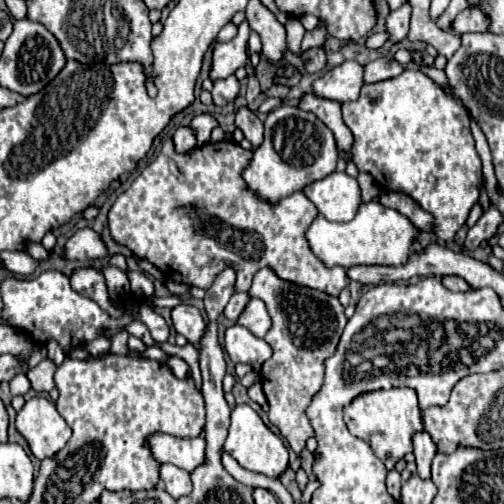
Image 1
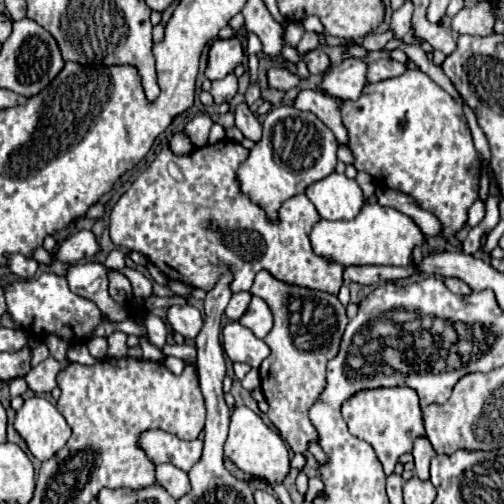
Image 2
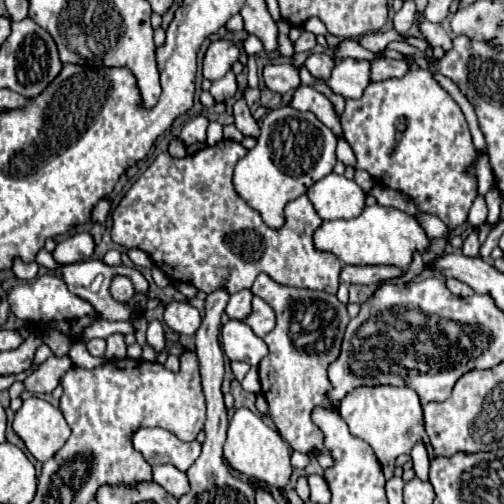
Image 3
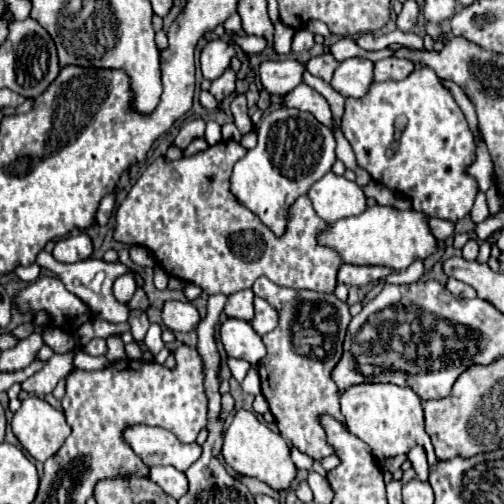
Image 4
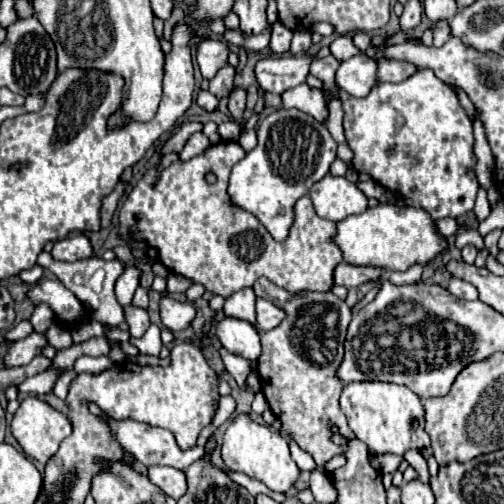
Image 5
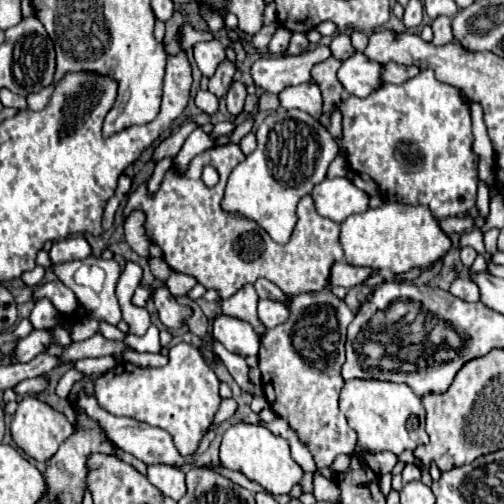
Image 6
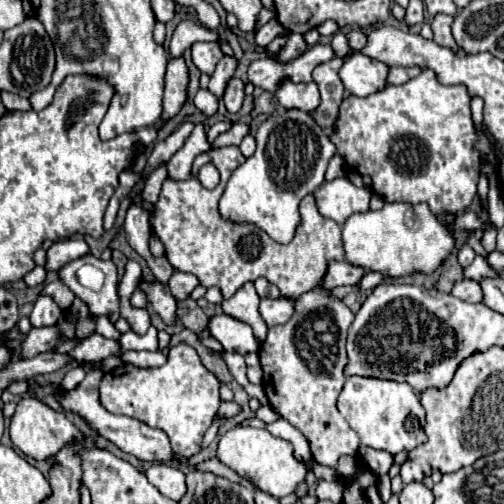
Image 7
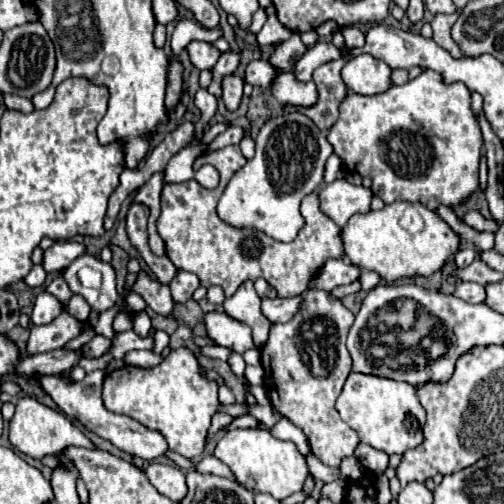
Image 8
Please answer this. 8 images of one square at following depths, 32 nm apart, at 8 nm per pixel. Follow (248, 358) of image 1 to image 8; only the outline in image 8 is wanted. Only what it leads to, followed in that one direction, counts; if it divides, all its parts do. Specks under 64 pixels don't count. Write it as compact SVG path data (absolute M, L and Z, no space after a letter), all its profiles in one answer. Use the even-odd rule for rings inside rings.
M206 312L204 326L206 326L206 334L210 340L214 340L220 346L228 346L232 352L242 354L244 350L254 348L250 328L246 324L240 324L238 320L230 318L228 314Z

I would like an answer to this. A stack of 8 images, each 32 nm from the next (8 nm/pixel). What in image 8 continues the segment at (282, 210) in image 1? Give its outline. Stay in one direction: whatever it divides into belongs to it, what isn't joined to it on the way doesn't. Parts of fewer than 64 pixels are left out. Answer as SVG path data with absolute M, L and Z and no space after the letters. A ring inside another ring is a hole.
M234 144L208 156L198 156L194 162L194 170L200 170L200 166L204 164L212 164L216 170L220 170L220 184L214 190L200 186L194 178L180 184L166 184L162 190L162 214L156 222L158 234L162 236L166 246L166 256L178 270L196 274L202 286L210 288L218 284L224 288L226 298L230 298L244 280L254 282L258 278L264 278L278 292L280 298L290 298L308 290L310 276L316 272L316 268L320 268L320 264L324 264L324 260L344 256L340 228L320 210L320 198L316 192L308 194L302 200L300 210L306 224L288 244L272 240L270 236L264 236L264 232L256 232L250 228L238 230L224 224L216 216L216 204L232 176L240 168L244 168L246 158L242 156L240 146Z

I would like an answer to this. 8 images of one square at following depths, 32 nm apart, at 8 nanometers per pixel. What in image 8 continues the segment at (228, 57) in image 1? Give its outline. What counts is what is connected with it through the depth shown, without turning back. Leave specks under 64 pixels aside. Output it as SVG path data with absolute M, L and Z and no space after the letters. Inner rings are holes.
M194 40L194 42L190 42L186 46L186 50L188 50L188 56L190 56L190 62L198 70L204 70L204 68L210 68L212 70L214 64L216 64L216 60L220 58L220 52L212 44L208 44L208 42Z

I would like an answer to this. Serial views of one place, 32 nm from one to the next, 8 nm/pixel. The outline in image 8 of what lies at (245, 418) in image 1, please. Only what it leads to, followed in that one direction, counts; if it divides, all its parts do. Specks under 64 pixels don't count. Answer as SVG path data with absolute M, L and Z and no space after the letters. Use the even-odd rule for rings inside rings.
M236 428L228 430L214 450L214 456L222 460L234 474L236 482L252 492L268 492L276 500L284 500L304 488L308 468L304 456L298 452L294 442L282 442L266 430L258 428Z

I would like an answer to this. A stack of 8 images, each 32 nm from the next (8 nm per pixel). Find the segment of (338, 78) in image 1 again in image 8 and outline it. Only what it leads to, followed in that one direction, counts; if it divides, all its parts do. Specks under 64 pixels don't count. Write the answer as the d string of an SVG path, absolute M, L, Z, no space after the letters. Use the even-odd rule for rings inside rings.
M360 54L346 62L342 68L342 80L346 86L362 96L382 94L392 88L392 68L384 60L376 60L368 54Z

